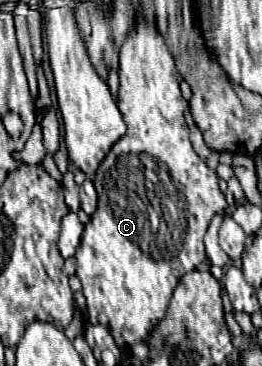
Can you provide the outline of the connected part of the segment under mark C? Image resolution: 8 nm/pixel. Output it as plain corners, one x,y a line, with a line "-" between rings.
139,23
125,39
123,47
121,47
121,55
119,55
119,79
121,79
121,87
119,87
119,95
117,95
117,107
127,123
127,133
113,145
111,151
119,157
115,157
111,151
107,153
107,157
103,159
103,163
99,165
97,173
95,173
95,179
93,179
93,185
97,189
97,195
99,195
99,209
91,215
91,221
85,225
85,231
81,235
81,245
77,247
77,253
75,253
75,259
77,259
77,277
81,279
83,283
83,293
85,293
85,299
87,299
87,317
89,317
89,323
107,323
109,329
111,329
111,335
115,337
115,343
121,347
121,349
127,349
139,341
145,341
151,327
165,315
165,309
167,309
167,303
173,295
173,289
177,287
179,279
183,277
183,273
189,273
197,267
197,263
201,263
205,259
205,249
203,249
203,237
205,237
205,231
209,227
209,221
213,219
213,215
225,211
227,203
225,203
225,197
223,193
219,191
219,177
213,169
209,169
201,159
199,155
193,151
191,147
191,141
189,141
189,129
187,129
187,123
185,123
185,117
183,117
183,111
189,109
187,101
181,97
181,91
179,91
179,75
177,75
177,69
175,69
175,63
173,63
173,57
169,55
167,51
167,45
163,41
163,37
157,33
157,29
153,25
147,25
147,23

